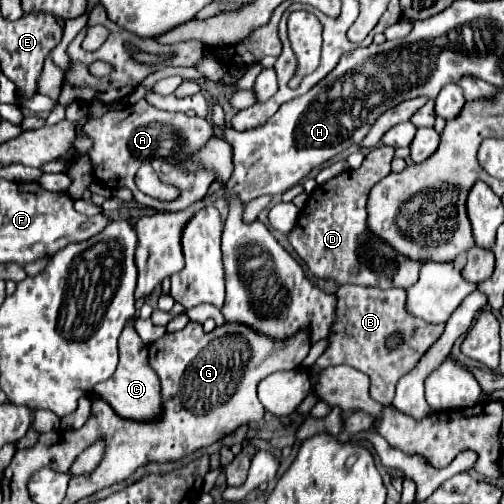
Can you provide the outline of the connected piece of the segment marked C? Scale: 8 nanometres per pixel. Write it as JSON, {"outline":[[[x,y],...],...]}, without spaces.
{"outline":[[[128,324],[122,330],[120,340],[118,340],[118,348],[120,348],[120,362],[118,362],[116,372],[112,374],[110,380],[100,382],[94,392],[100,398],[104,398],[120,418],[134,420],[134,422],[156,422],[162,416],[160,410],[164,410],[162,408],[162,394],[160,394],[160,378],[150,368],[148,348],[132,324]]]}

